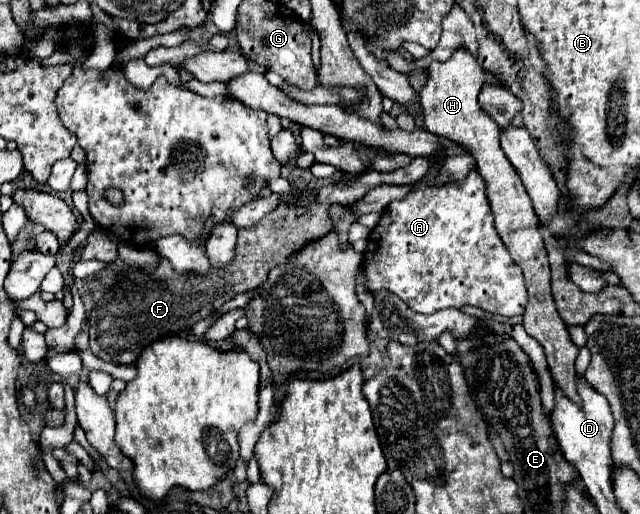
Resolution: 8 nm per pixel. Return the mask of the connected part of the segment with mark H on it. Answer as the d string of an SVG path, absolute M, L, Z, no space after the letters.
M456 50L446 62L432 62L426 70L428 70L428 82L420 90L424 128L432 134L444 136L460 146L466 146L466 150L476 160L478 172L484 178L486 188L488 188L488 200L492 206L496 230L502 242L506 244L508 252L512 254L514 262L520 266L526 280L528 306L526 306L522 324L526 332L532 338L536 338L540 346L544 348L552 380L560 386L560 390L570 400L580 402L580 396L574 384L576 380L574 360L578 356L578 348L572 344L566 324L556 312L556 304L550 294L550 266L548 266L548 254L546 254L542 236L538 232L538 216L520 182L520 176L516 174L512 164L506 160L500 148L500 126L478 104L478 94L482 90L482 84L486 82L486 72L480 66L478 58L470 54L470 50Z

